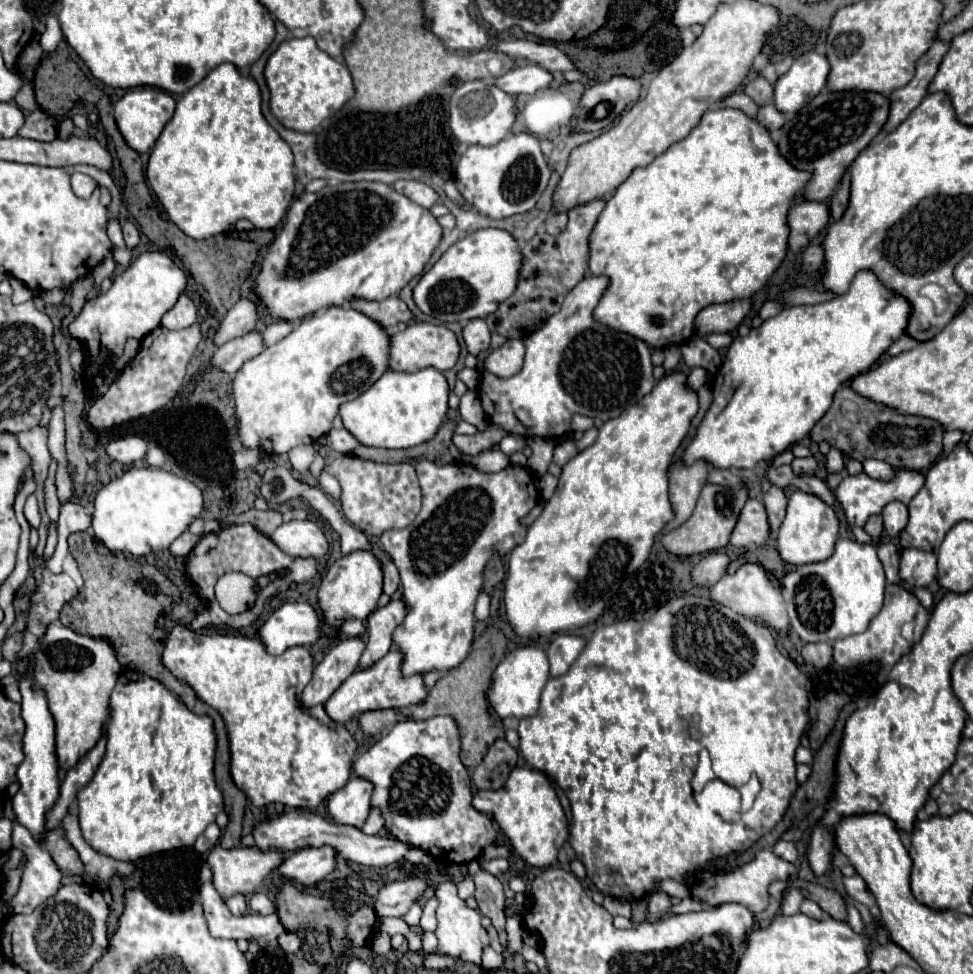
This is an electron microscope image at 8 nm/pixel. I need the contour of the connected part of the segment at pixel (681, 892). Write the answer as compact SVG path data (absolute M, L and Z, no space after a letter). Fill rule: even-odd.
M675 880L661 882L661 890L665 890L669 896L679 896L679 898L689 896L689 888L685 884L681 884L681 882L675 882Z

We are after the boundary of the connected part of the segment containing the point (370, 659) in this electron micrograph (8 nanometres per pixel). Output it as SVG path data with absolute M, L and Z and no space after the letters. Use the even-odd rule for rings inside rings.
M391 600L387 606L377 608L369 618L367 618L367 626L369 626L369 640L367 640L367 648L359 660L357 668L369 668L373 666L377 660L381 660L389 648L391 648L391 636L393 630L403 622L405 618L405 604L403 600Z

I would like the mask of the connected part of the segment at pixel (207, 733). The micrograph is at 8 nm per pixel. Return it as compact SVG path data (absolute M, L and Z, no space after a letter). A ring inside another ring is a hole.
M123 672L109 698L107 752L91 782L77 794L79 824L85 842L115 860L139 860L157 852L193 846L197 836L223 810L223 796L213 780L215 732L209 716L189 712L159 680L141 672Z

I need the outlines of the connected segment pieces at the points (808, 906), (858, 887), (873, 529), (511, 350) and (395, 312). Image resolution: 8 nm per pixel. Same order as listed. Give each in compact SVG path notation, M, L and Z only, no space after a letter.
M803 900L801 912L805 912L805 914L807 914L809 918L813 918L813 920L823 920L823 916L825 916L825 912L823 912L817 904L813 904L811 900Z
M851 876L851 878L845 878L845 890L847 890L847 894L853 898L853 900L857 900L857 902L861 902L863 906L867 906L867 908L873 908L875 906L875 896L871 894L871 890L867 888L867 884L865 884L865 880L861 878L861 876Z
M877 514L877 516L871 516L869 520L867 520L867 524L865 524L865 532L873 538L873 540L877 540L879 536L881 536L881 532L883 532L883 518Z
M507 340L501 348L493 350L491 356L485 360L485 370L493 372L495 376L513 376L523 366L525 346L521 340Z
M389 296L387 300L381 302L371 302L371 300L351 300L347 304L347 308L353 308L361 314L365 314L367 318L375 320L381 328L385 330L393 330L399 322L409 322L411 320L411 312L405 306L405 302L397 296Z

